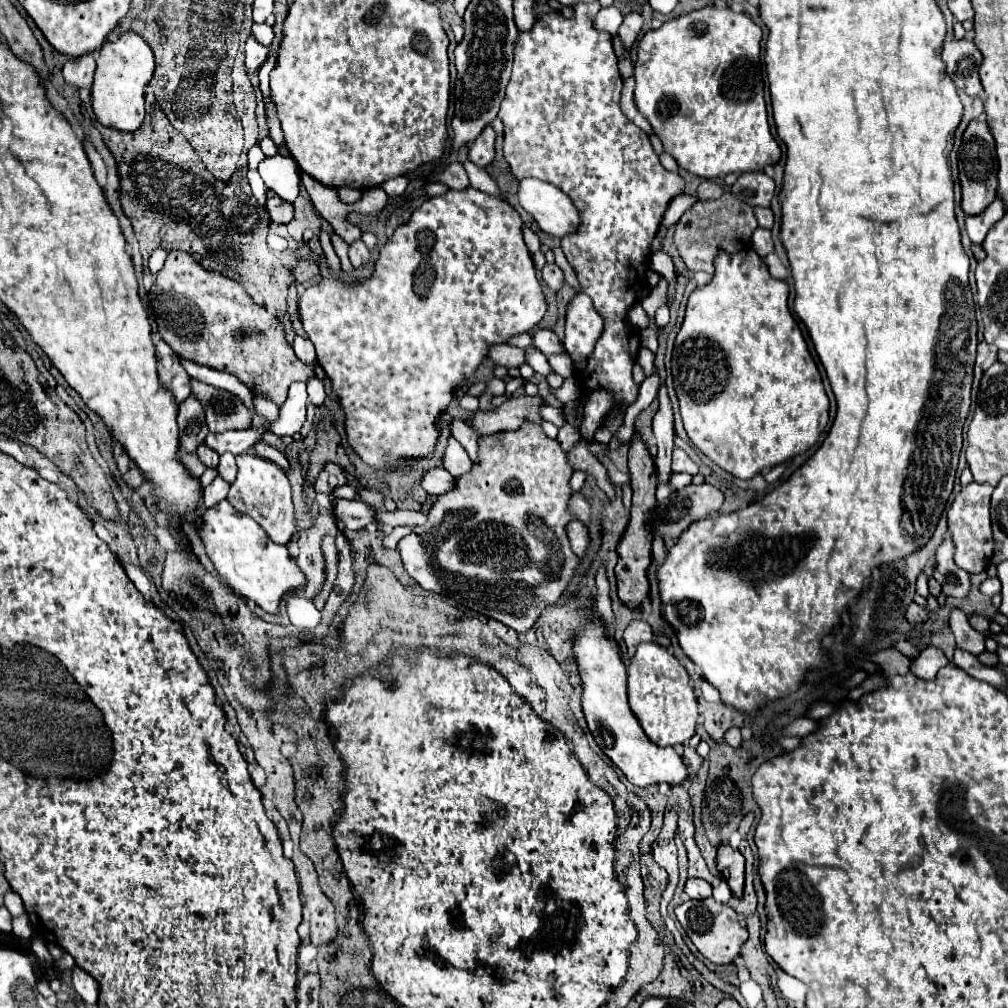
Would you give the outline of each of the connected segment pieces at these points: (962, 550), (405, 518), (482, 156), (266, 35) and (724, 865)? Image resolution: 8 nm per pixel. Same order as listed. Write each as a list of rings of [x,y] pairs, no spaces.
[[[970,482],[960,490],[960,494],[954,498],[954,504],[948,510],[948,530],[952,534],[956,552],[954,562],[958,568],[978,574],[988,568],[992,560],[992,528],[990,528],[990,496],[992,496],[990,484],[976,484]]]
[[[394,510],[394,512],[378,512],[378,522],[380,524],[390,524],[390,526],[422,526],[426,522],[426,514],[420,510]]]
[[[488,124],[482,130],[482,134],[476,138],[476,142],[470,144],[470,152],[468,152],[470,162],[474,162],[480,168],[488,166],[494,160],[494,138],[496,138],[496,134],[494,134],[492,126]]]
[[[254,22],[254,24],[252,24],[252,34],[254,34],[256,40],[258,40],[260,44],[264,44],[264,46],[270,46],[272,40],[274,40],[274,30],[272,30],[272,26],[266,24],[266,22],[262,22],[262,24]]]
[[[720,844],[716,850],[716,864],[722,878],[728,882],[734,896],[742,896],[744,888],[744,856],[730,844]]]

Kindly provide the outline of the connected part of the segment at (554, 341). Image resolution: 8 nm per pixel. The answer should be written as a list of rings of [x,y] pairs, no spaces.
[[[536,330],[532,334],[534,338],[534,346],[544,354],[544,356],[552,356],[552,354],[558,354],[558,352],[564,352],[558,336],[552,332],[552,330]]]

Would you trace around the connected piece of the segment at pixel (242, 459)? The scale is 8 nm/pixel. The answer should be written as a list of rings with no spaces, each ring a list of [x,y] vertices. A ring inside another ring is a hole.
[[[240,454],[236,456],[238,464],[238,476],[230,486],[228,502],[240,510],[242,514],[254,518],[276,544],[286,544],[298,534],[296,526],[296,514],[292,508],[292,494],[290,494],[290,482],[280,466],[274,462],[260,458],[256,454]]]

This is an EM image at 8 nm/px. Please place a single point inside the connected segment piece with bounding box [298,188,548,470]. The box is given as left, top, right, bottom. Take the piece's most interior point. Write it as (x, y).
(457, 278)

